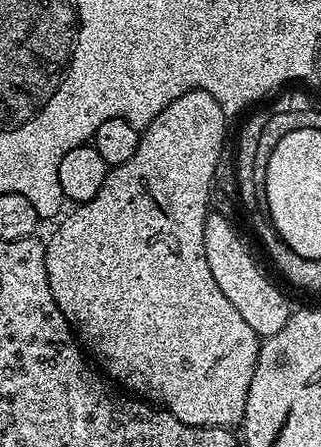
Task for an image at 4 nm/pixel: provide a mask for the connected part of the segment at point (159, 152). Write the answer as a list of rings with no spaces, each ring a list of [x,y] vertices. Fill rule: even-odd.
[[[190,91],[177,97],[177,101],[173,101],[165,109],[161,109],[161,113],[153,117],[151,124],[142,128],[137,153],[133,153],[129,161],[108,170],[101,189],[97,189],[97,197],[93,197],[87,203],[72,206],[72,211],[68,210],[62,216],[63,224],[52,233],[51,240],[48,238],[45,243],[45,273],[49,289],[53,293],[53,301],[57,301],[57,309],[61,309],[61,313],[77,332],[80,344],[92,356],[95,354],[103,362],[102,370],[120,388],[162,407],[185,425],[235,429],[243,421],[245,401],[249,397],[249,381],[253,381],[253,369],[257,369],[261,336],[253,333],[249,325],[245,325],[241,313],[237,313],[237,309],[233,309],[233,304],[229,302],[229,297],[221,293],[213,273],[209,273],[209,261],[205,261],[205,221],[209,214],[207,202],[210,201],[211,195],[213,196],[212,183],[218,159],[225,153],[223,142],[227,139],[227,123],[229,116],[207,91]]]

